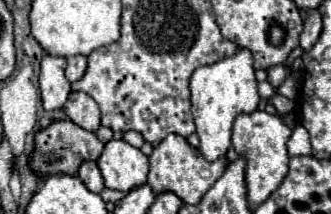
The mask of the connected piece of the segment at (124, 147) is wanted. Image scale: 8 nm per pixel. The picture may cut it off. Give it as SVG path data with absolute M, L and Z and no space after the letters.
M110 140L98 158L106 188L130 192L146 182L148 158L124 140Z

